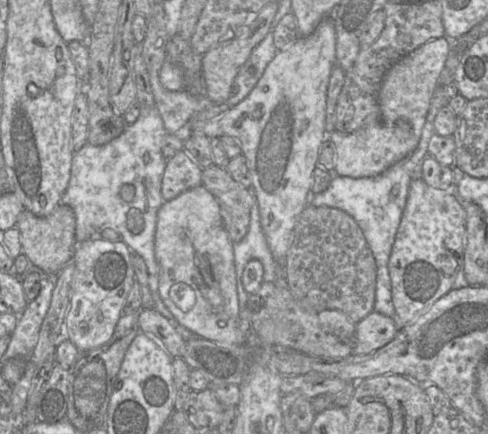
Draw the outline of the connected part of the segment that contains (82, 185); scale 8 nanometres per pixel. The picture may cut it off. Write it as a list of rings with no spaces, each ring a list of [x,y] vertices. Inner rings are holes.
[[[156,106],[140,110],[136,122],[126,125],[118,137],[98,146],[86,143],[74,153],[70,180],[61,203],[70,206],[74,211],[77,243],[90,239],[96,231],[112,228],[120,234],[121,240],[132,252],[138,253],[144,259],[154,308],[168,319],[185,340],[188,340],[199,336],[181,325],[161,299],[159,267],[155,258],[157,212],[164,202],[161,185],[167,163],[162,154],[162,142],[167,131]],[[125,184],[131,184],[135,188],[135,196],[130,202],[125,202],[120,196],[120,190]]]

